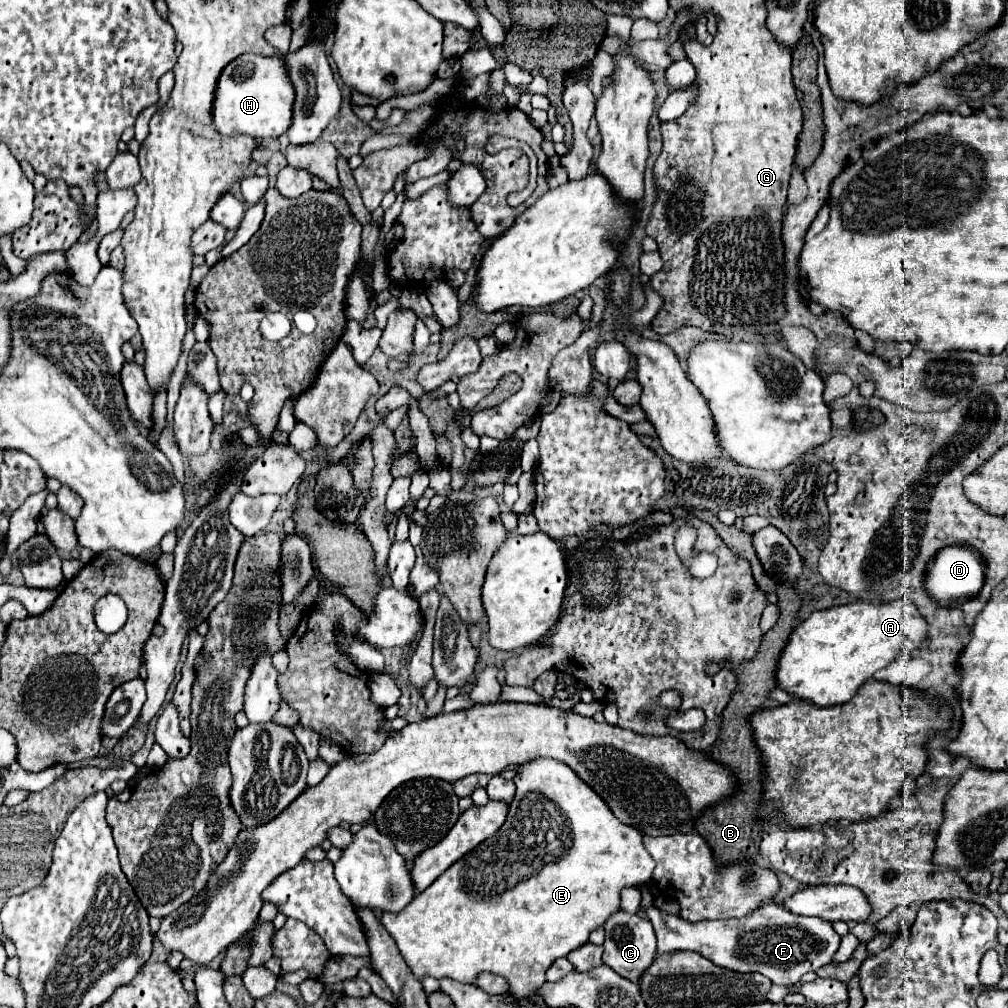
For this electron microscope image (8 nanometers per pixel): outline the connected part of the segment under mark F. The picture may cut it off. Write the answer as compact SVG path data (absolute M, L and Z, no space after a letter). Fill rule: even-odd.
M773 901L765 903L757 911L753 911L747 917L741 919L729 919L729 921L701 921L701 923L687 923L679 915L665 915L659 909L649 909L649 921L655 927L657 935L657 949L659 953L669 951L697 951L709 961L713 961L719 967L739 971L739 973L763 973L769 977L775 985L793 985L797 983L805 973L817 971L819 967L831 963L831 957L839 949L841 937L835 933L833 925L829 921L821 921L817 917L797 917L795 913L789 913L785 907L775 905Z

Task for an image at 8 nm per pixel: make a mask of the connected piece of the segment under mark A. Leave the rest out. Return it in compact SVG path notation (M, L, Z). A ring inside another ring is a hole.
M895 599L889 603L855 601L815 611L795 627L781 653L777 669L779 687L803 701L813 701L819 707L841 705L851 701L857 689L873 679L877 671L891 665L899 653L917 655L927 633L929 623L907 599Z

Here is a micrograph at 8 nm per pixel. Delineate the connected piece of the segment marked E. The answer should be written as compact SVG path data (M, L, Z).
M551 759L525 763L519 767L515 785L517 793L509 805L507 821L493 837L453 863L433 885L415 895L401 913L383 913L383 927L395 939L417 979L431 975L473 983L481 971L489 971L509 981L513 997L537 995L551 963L585 945L589 935L621 909L621 889L651 879L655 861L643 847L643 835L617 821L601 797L565 763Z

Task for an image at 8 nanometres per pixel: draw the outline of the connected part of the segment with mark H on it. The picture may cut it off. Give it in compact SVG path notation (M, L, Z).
M245 53L233 59L221 71L211 109L211 121L215 129L225 137L235 137L241 133L247 133L255 139L281 137L291 125L293 99L293 85L287 77L281 57L261 57Z

